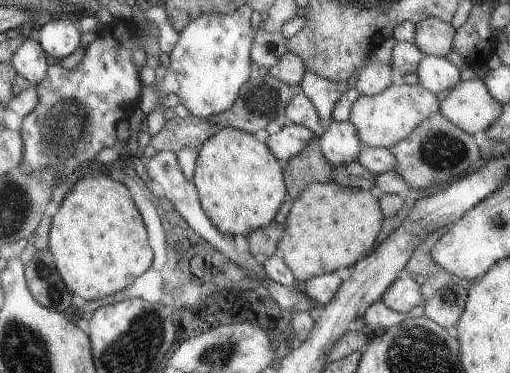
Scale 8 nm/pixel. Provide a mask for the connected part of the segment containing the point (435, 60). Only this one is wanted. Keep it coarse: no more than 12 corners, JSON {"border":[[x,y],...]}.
{"border":[[426,56],[419,84],[435,95],[456,87],[460,72],[447,57]]}

